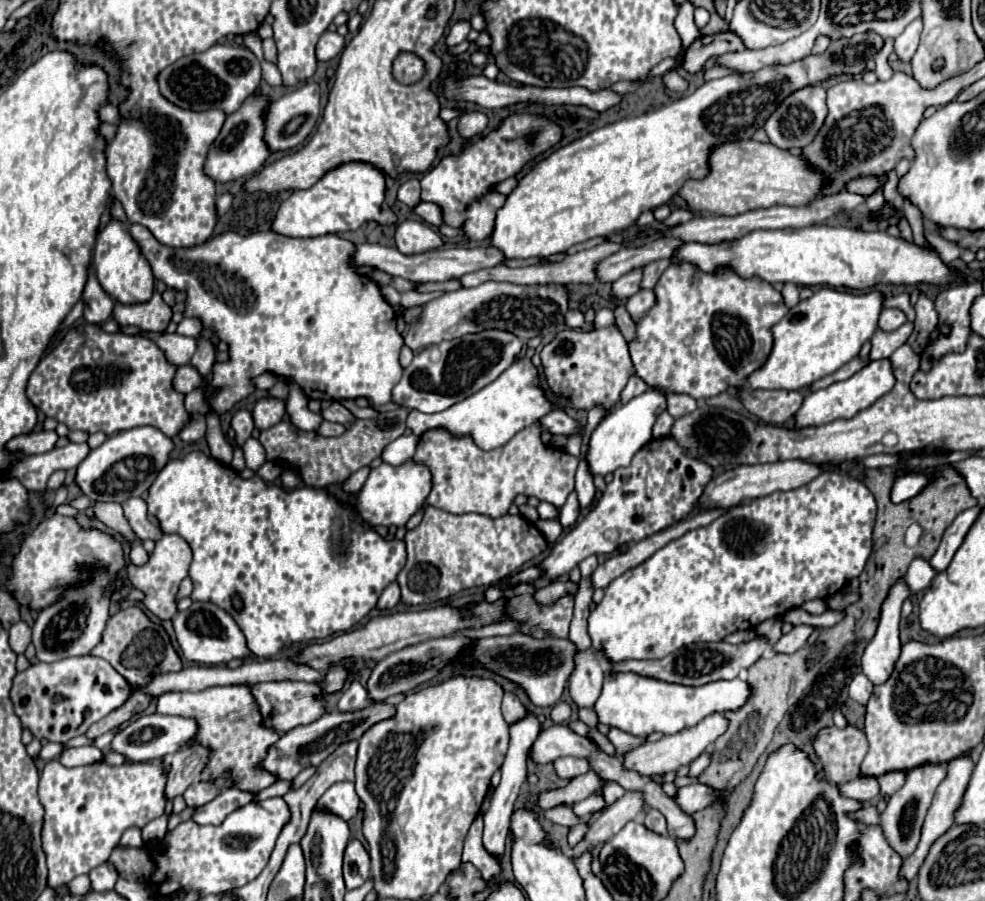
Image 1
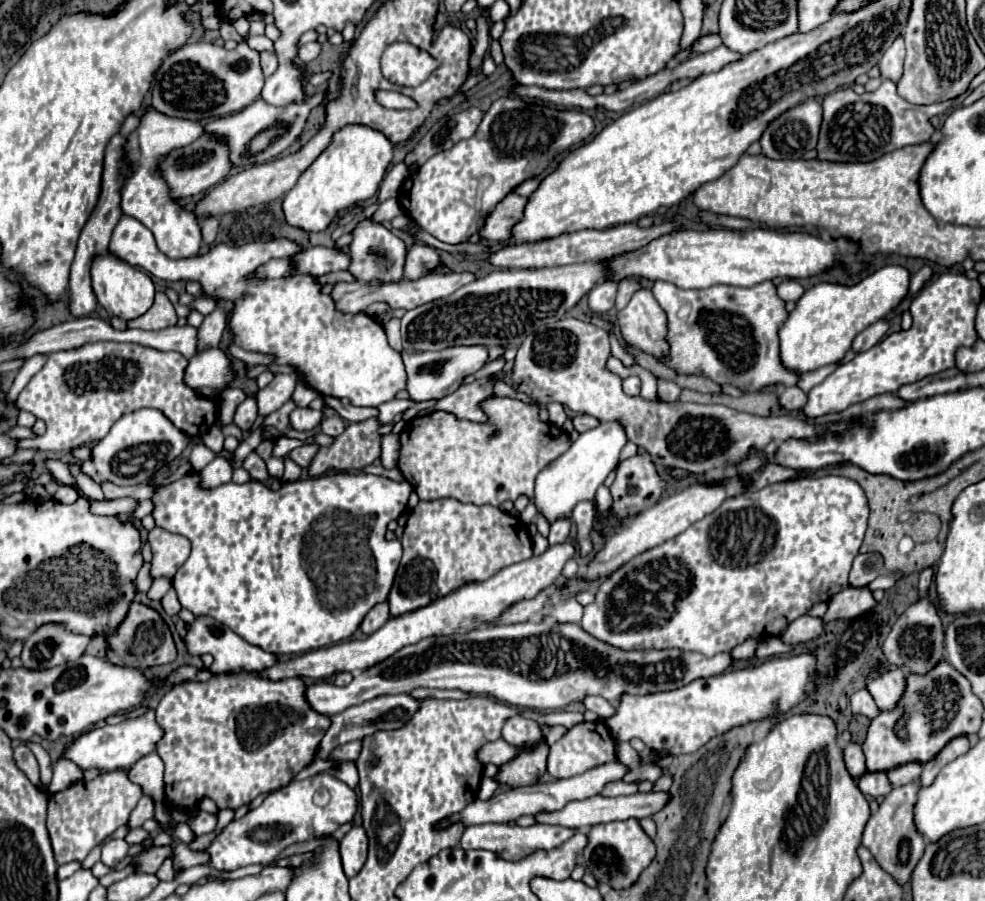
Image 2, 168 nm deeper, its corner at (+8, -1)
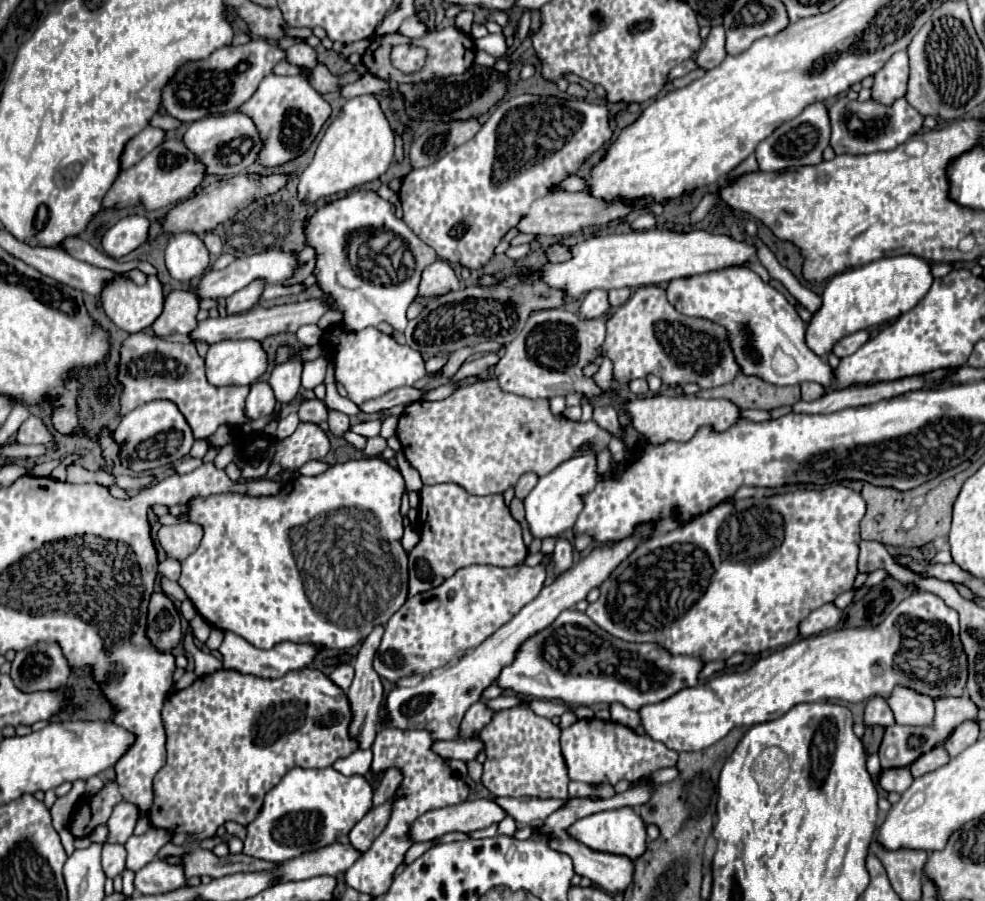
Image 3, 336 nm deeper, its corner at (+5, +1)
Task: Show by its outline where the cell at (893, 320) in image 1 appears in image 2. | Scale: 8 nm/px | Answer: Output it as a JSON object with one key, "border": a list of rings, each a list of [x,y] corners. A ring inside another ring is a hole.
{"border":[[[884,319],[872,323],[870,327],[866,327],[866,329],[854,339],[852,349],[858,351],[858,353],[860,353],[860,351],[868,351],[870,347],[874,347],[876,343],[882,341],[882,337],[888,333],[888,329],[890,329],[890,325],[888,325],[888,321],[884,321]]]}

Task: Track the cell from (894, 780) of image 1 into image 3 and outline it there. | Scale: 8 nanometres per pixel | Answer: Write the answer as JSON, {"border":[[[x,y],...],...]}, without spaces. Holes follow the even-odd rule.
{"border":[[[937,745],[937,747],[933,747],[931,751],[923,753],[909,769],[911,769],[913,777],[921,777],[921,775],[925,775],[925,773],[929,773],[929,771],[935,771],[935,769],[943,767],[945,763],[949,763],[949,759],[951,759],[951,757],[949,757],[947,749],[945,749],[943,745]]]}

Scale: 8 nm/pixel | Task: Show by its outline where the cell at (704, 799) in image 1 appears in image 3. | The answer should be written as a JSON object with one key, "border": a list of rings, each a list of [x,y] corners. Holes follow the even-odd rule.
{"border":[[[495,797],[493,799],[509,817],[515,819],[517,827],[523,825],[533,825],[535,821],[545,821],[555,809],[559,809],[559,805],[563,805],[563,801],[559,799],[547,799],[547,801],[539,801],[535,797]]]}

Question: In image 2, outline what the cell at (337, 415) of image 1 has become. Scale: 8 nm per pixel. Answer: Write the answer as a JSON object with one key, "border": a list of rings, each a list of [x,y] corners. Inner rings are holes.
{"border":[[[324,397],[324,405],[330,407],[330,409],[334,409],[344,421],[350,421],[350,423],[364,421],[364,419],[370,419],[370,417],[376,417],[378,415],[378,409],[374,409],[374,407],[342,405],[340,399],[336,399],[336,397]]]}

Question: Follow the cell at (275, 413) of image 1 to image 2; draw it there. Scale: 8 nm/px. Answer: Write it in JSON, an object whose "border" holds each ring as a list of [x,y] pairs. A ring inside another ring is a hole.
{"border":[[[294,373],[274,375],[274,381],[268,387],[264,387],[262,391],[258,391],[258,395],[256,395],[258,415],[266,417],[266,415],[274,413],[276,409],[280,409],[292,397],[292,391],[294,391],[296,383],[298,381],[296,381]]]}

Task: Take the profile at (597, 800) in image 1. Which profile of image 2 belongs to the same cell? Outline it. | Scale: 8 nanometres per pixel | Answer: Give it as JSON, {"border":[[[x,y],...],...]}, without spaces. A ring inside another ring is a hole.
{"border":[[[616,781],[616,783],[608,783],[602,791],[604,797],[618,797],[618,795],[632,795],[636,791],[636,783],[624,783],[624,781]]]}

